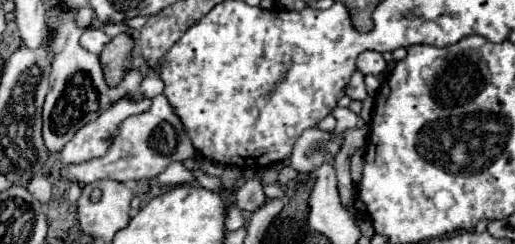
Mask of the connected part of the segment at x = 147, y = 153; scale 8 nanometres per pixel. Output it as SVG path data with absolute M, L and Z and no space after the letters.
M163 94L153 98L153 104L147 112L129 116L121 126L119 132L109 148L109 152L103 158L91 160L87 164L79 166L63 166L63 178L75 180L81 184L91 184L103 178L129 182L129 180L141 180L141 178L155 178L161 174L171 162L183 162L187 158L195 158L197 152L181 124L181 120L175 116L171 104Z

